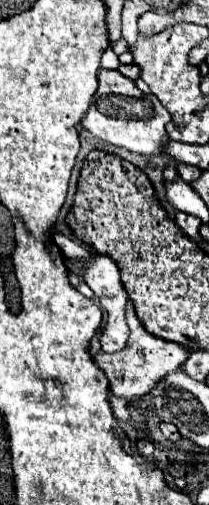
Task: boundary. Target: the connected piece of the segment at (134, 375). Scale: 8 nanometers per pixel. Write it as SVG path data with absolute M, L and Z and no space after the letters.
M130 300L126 302L126 322L130 324L130 332L132 332L126 348L120 352L114 352L114 354L98 352L94 356L94 360L96 360L98 368L108 378L108 390L120 398L134 400L138 396L146 396L152 388L158 386L160 380L164 380L170 372L178 370L184 364L190 350L182 348L180 344L170 344L168 340L162 340L158 336L148 334L142 328L142 322L136 318L136 312L134 312L134 306Z

